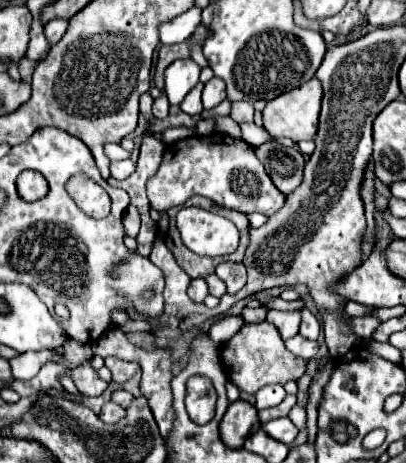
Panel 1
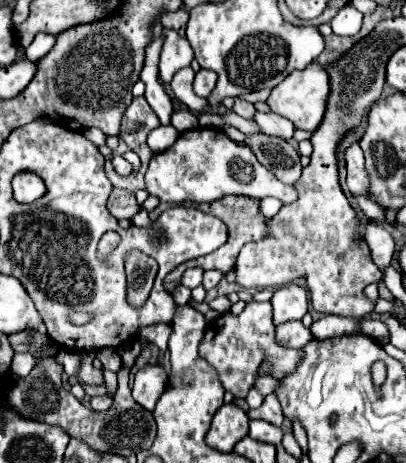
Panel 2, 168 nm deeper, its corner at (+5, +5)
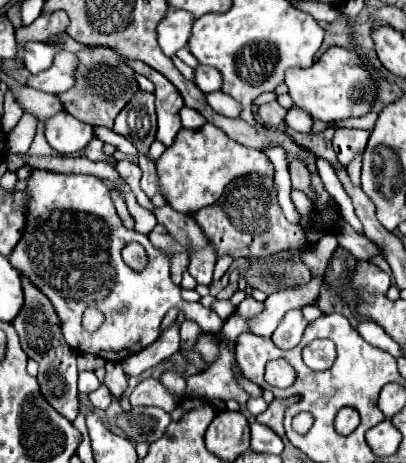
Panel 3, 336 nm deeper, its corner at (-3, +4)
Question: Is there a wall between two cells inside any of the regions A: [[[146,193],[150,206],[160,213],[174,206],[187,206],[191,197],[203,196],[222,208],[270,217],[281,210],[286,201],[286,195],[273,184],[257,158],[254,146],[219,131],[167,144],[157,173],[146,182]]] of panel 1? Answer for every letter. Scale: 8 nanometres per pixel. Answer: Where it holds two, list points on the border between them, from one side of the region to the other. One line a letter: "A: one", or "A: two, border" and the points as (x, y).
A: one

